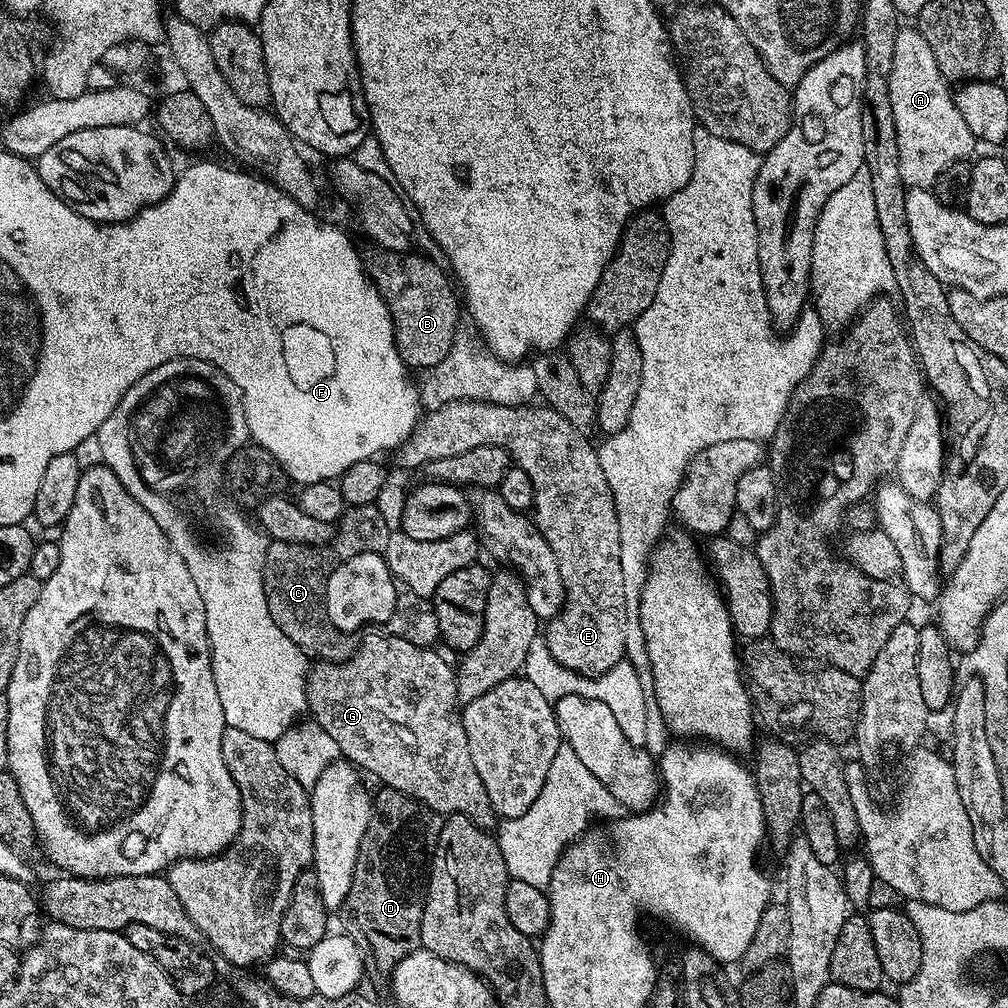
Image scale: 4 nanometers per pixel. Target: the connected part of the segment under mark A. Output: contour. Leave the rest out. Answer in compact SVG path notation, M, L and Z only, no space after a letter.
M901 27L894 42L894 70L890 70L890 106L894 106L894 126L898 134L898 158L902 178L908 188L931 189L935 185L938 174L946 170L951 164L959 164L969 159L972 147L978 144L970 126L958 114L950 88L946 85L946 77L941 72L938 62L934 58L934 50L926 42L924 35L915 27Z

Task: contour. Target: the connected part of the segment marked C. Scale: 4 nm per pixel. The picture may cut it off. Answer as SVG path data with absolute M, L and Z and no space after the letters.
M271 541L264 563L266 602L278 630L282 630L282 634L286 634L286 638L290 638L305 656L316 662L343 664L352 655L354 646L332 640L335 628L324 610L328 568L317 552L309 545Z

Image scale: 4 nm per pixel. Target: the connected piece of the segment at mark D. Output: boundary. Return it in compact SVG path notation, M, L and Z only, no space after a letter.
M381 787L379 791L372 801L372 817L366 826L366 834L362 834L362 846L358 850L358 862L354 866L350 890L344 899L342 915L348 923L347 931L363 941L367 951L376 955L378 963L394 966L417 947L420 939L426 873L440 837L441 821L434 809L426 807L421 800L407 796L405 792L385 787Z

